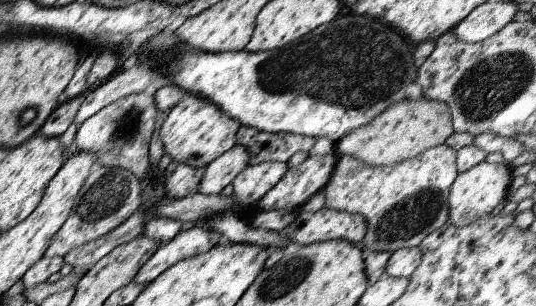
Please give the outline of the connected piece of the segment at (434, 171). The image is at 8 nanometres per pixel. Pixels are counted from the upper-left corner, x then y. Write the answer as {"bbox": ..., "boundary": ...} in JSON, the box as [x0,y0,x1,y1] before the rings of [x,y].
{"bbox":[323,145,459,253],"boundary":[[[438,145],[414,159],[402,161],[392,167],[372,167],[364,165],[354,157],[337,156],[332,177],[323,188],[326,197],[325,208],[362,215],[366,221],[366,235],[362,239],[362,250],[371,252],[394,253],[401,248],[420,246],[420,243],[449,222],[449,195],[451,186],[459,172],[456,159],[457,151],[448,145]]]}

